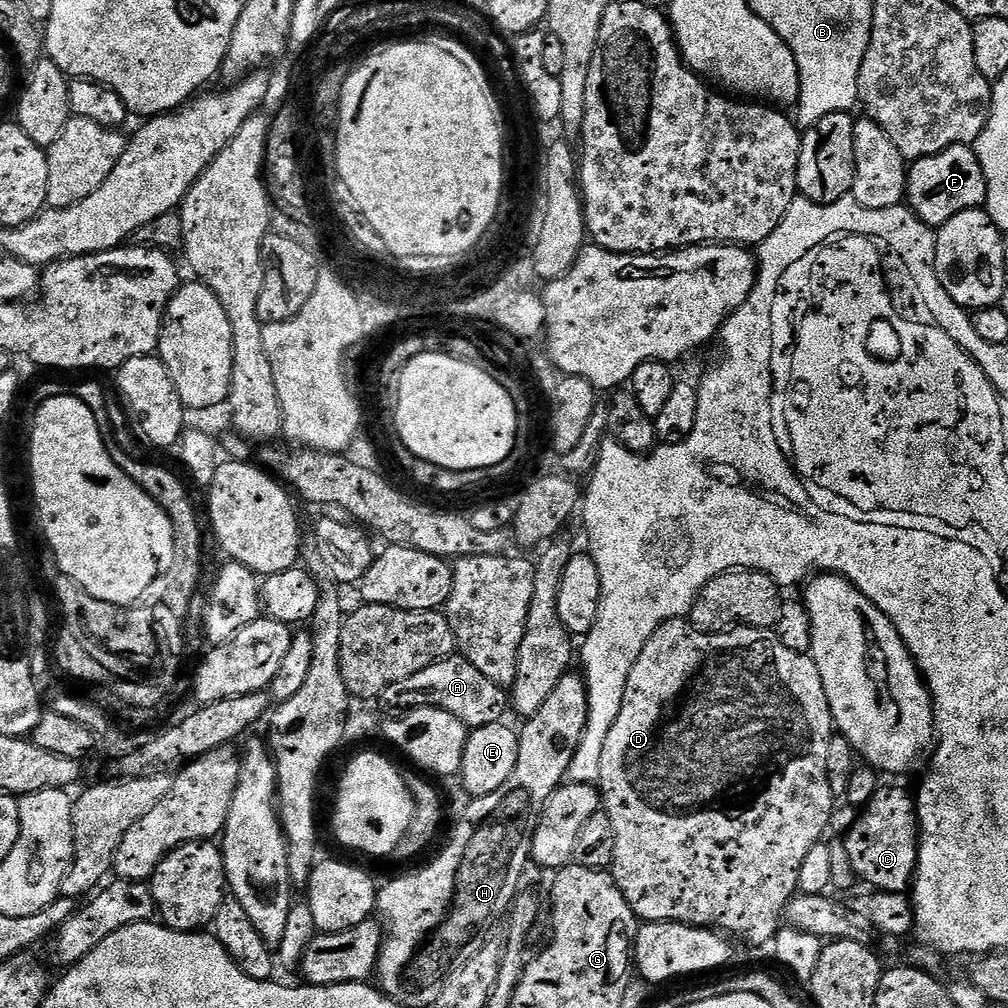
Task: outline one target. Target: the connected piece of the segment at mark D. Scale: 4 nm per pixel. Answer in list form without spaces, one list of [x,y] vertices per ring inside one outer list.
[[[683,617],[668,620],[650,636],[630,672],[622,710],[602,752],[598,784],[603,792],[603,811],[611,818],[616,834],[610,871],[618,890],[624,892],[626,902],[632,907],[632,913],[641,921],[711,928],[733,937],[745,936],[752,944],[775,941],[782,928],[780,919],[781,922],[785,919],[788,904],[797,895],[802,861],[806,854],[810,854],[810,846],[825,839],[824,831],[832,820],[832,780],[828,777],[828,759],[832,756],[834,725],[830,702],[811,655],[790,650],[778,637],[772,640],[775,634],[769,629],[743,626],[726,632],[702,632]]]

